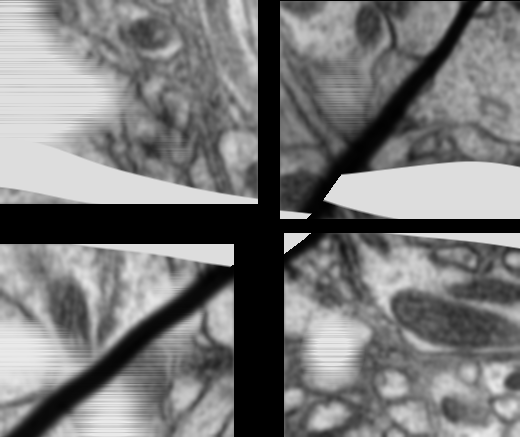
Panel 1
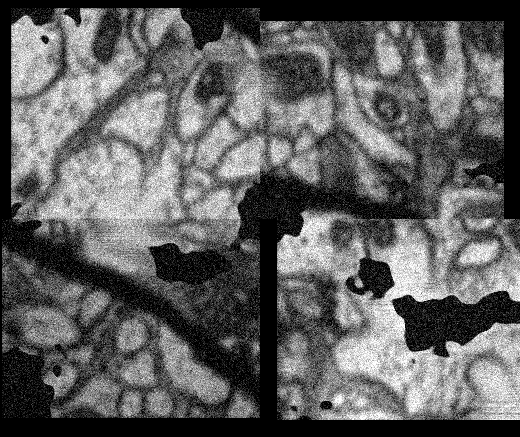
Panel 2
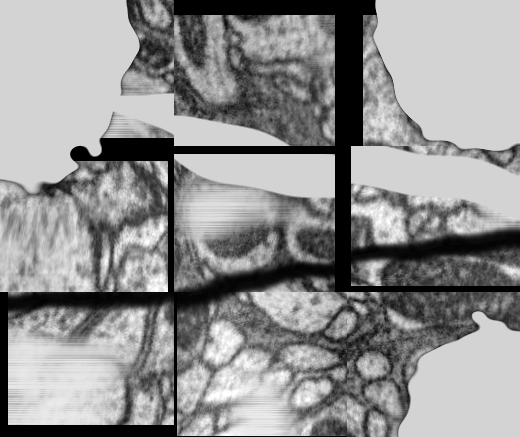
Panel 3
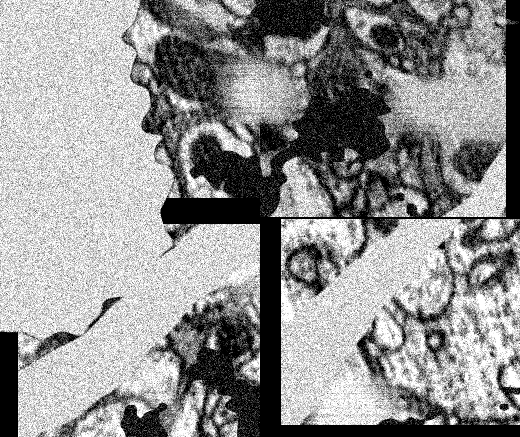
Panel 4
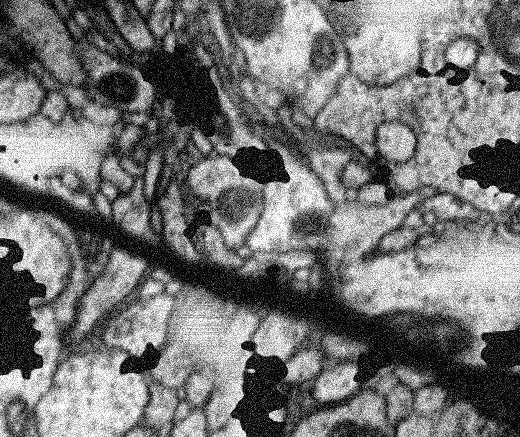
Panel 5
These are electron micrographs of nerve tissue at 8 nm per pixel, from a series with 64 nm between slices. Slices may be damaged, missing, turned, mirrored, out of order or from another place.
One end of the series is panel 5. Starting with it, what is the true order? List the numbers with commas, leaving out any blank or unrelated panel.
5, 1, 3, 2, 4

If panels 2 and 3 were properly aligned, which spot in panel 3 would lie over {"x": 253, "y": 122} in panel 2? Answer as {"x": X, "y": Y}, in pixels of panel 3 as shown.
{"x": 226, "y": 349}

